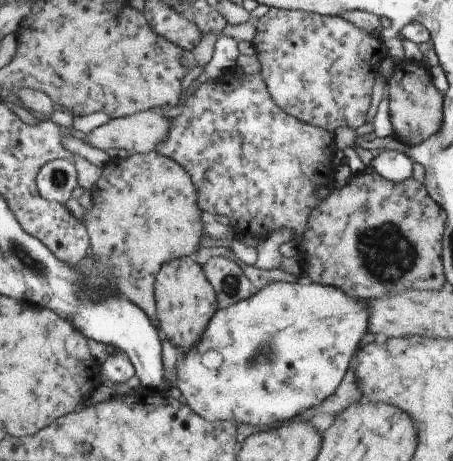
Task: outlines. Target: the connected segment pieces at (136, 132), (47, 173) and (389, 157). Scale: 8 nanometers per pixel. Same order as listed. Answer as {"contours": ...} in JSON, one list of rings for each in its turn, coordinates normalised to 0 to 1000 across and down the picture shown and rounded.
{"contours":[[[[325,239],[289,252],[241,258],[190,295],[196,310],[225,325],[280,325],[287,334],[329,334],[347,312],[373,299],[377,260]]],[[[139,338],[130,345],[141,347],[108,349],[86,369],[86,377],[82,377],[82,412],[86,412],[86,421],[91,421],[95,430],[146,445],[152,436],[161,434],[157,427],[161,425],[161,412],[166,412],[170,403],[177,403],[172,369],[168,356],[152,343]]],[[[845,323],[828,343],[819,343],[815,356],[817,369],[828,371],[841,386],[859,395],[890,395],[907,386],[909,351],[894,332]]]]}

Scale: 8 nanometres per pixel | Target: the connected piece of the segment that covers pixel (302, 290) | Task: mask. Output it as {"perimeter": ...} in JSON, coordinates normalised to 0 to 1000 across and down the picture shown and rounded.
{"perimeter":[[[669,605],[603,612],[554,646],[479,675],[444,742],[422,764],[395,770],[391,839],[413,876],[466,915],[514,913],[550,924],[631,918],[667,889],[695,885],[744,846],[808,720],[806,646],[775,646],[740,618]]]}

